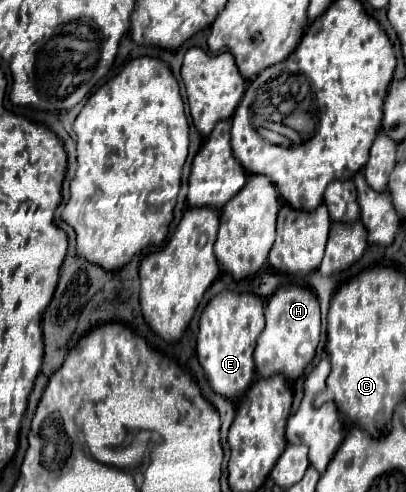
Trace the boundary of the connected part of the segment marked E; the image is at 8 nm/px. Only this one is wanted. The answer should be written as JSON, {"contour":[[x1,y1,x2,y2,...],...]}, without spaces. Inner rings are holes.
{"contour":[[223,290,213,296,205,306,199,320,199,336,197,336,197,358,205,370,207,380,213,390,227,398,239,398,255,378,253,350,259,334,265,328,263,318,263,300,251,292,239,294,231,290]]}

